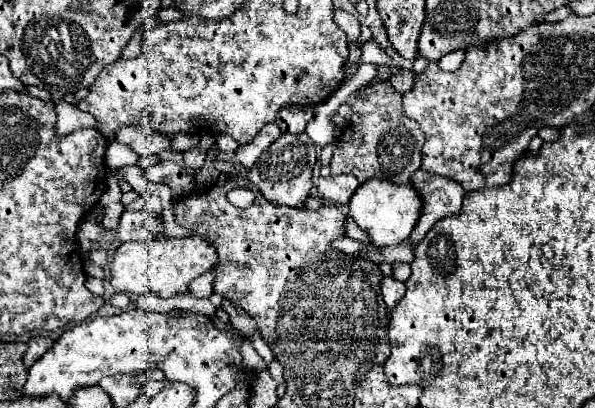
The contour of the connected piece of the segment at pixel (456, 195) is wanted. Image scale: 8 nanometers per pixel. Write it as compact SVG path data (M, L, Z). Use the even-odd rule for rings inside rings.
M421 169L411 175L411 185L415 187L423 203L417 227L409 235L415 247L425 237L425 233L433 227L435 221L461 211L461 201L463 201L465 191L455 181L435 175L435 173L421 171Z

